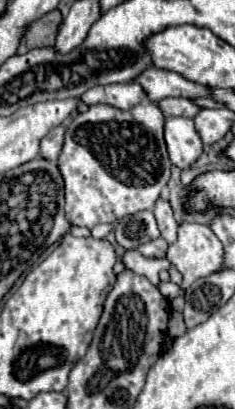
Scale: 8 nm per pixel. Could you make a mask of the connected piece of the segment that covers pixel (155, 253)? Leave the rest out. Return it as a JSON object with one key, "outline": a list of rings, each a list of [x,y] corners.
{"outline":[[[163,237],[153,239],[153,241],[149,241],[149,243],[143,243],[143,245],[139,247],[139,253],[147,255],[147,257],[163,257],[165,251],[167,251],[167,241],[165,241]]]}

